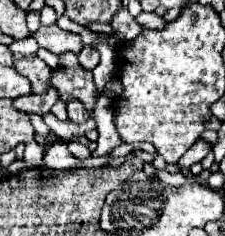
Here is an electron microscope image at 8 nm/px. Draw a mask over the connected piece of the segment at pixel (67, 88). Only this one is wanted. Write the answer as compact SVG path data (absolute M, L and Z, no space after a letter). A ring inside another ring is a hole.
M60 54L60 64L56 70L52 70L52 86L60 92L60 98L64 102L78 98L86 104L88 112L94 106L96 100L96 86L92 72L82 70L78 64L76 54Z

